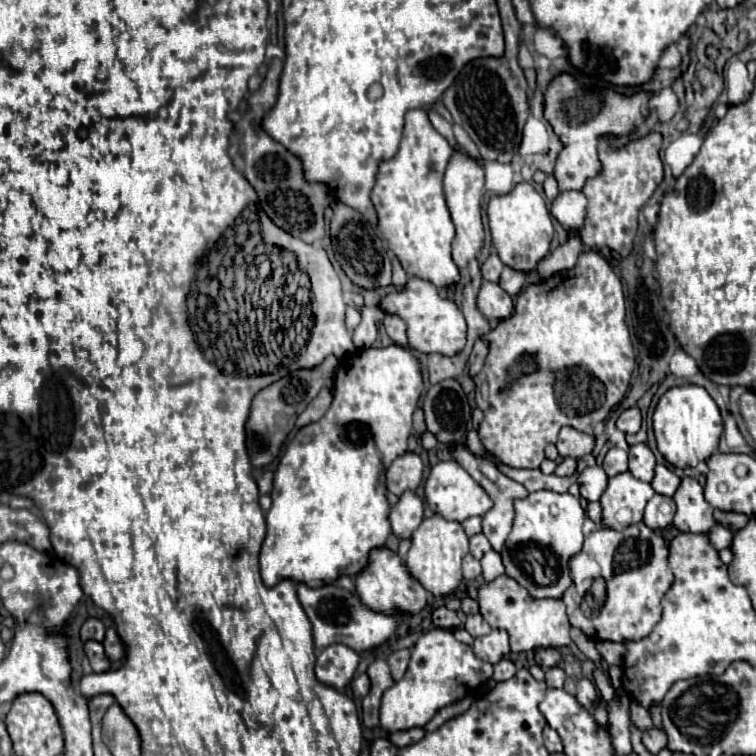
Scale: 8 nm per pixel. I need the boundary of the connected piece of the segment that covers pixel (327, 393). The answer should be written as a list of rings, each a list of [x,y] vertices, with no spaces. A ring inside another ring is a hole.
[[[322,389],[322,391],[316,395],[316,399],[306,407],[306,411],[298,415],[298,419],[296,419],[296,429],[304,427],[304,425],[308,425],[308,423],[318,421],[318,419],[326,413],[326,409],[330,407],[330,401],[332,401],[332,389]]]

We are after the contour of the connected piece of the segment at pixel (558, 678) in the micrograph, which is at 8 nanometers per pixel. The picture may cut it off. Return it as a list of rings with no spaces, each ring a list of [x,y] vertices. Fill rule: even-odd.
[[[552,667],[546,671],[546,685],[548,687],[562,687],[566,681],[566,673],[560,667]]]

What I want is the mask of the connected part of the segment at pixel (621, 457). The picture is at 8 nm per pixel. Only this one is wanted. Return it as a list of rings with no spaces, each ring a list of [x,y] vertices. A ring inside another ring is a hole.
[[[612,447],[604,459],[604,465],[602,469],[606,471],[608,477],[614,477],[618,473],[624,473],[628,471],[628,453],[618,449],[618,447]]]

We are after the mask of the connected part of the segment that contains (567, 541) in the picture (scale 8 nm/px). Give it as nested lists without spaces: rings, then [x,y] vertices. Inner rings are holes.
[[[534,491],[524,499],[516,499],[514,509],[516,509],[514,527],[506,541],[506,547],[500,553],[506,567],[506,575],[514,577],[536,599],[542,597],[560,599],[562,593],[572,583],[568,561],[582,549],[584,541],[582,535],[584,509],[580,507],[580,499],[570,493],[560,495],[552,491]]]

